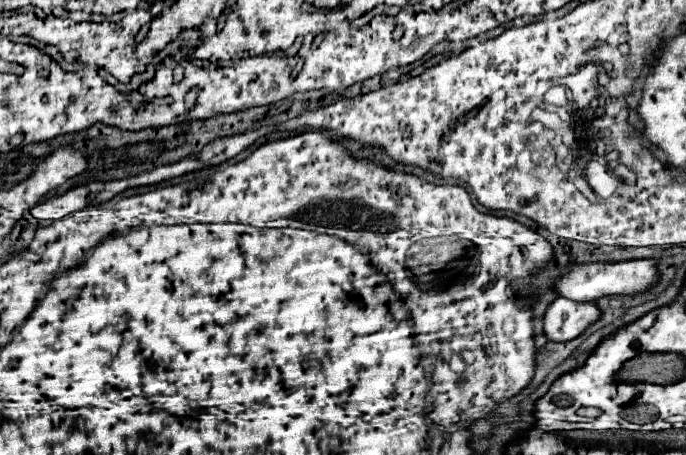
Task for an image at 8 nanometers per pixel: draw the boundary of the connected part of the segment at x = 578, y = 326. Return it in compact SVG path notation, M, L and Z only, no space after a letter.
M556 298L544 312L544 336L554 342L568 342L582 334L588 324L600 318L594 302L578 304L566 298Z

